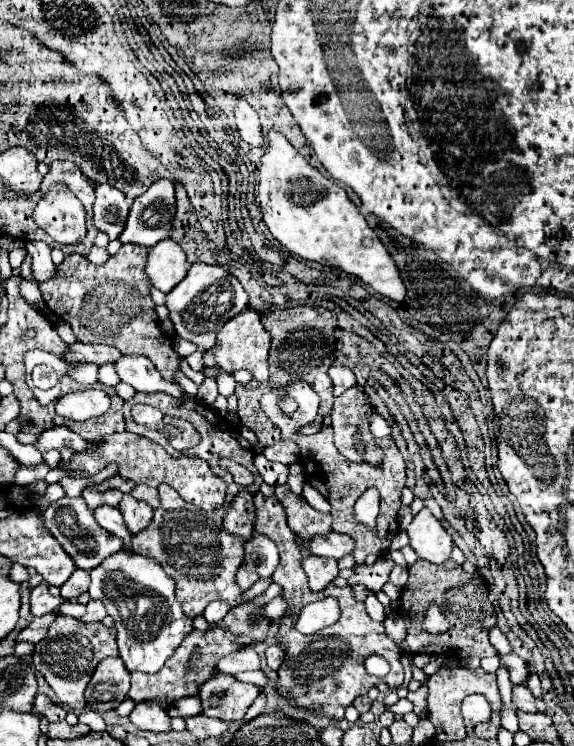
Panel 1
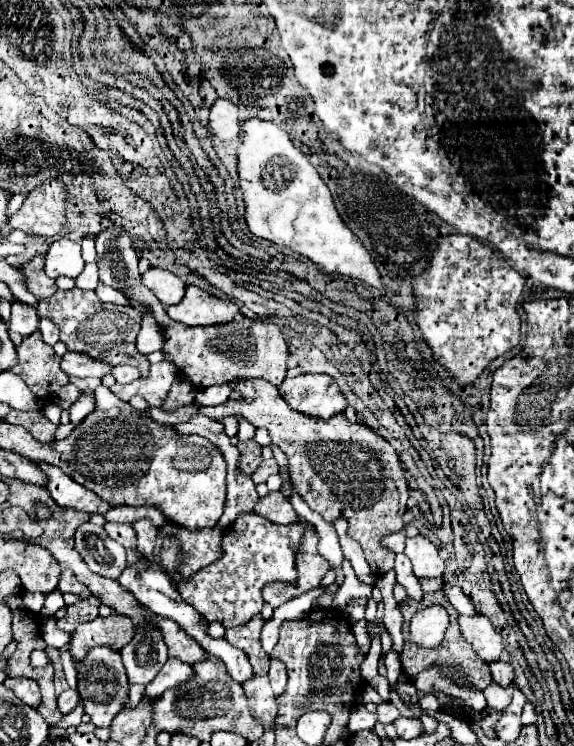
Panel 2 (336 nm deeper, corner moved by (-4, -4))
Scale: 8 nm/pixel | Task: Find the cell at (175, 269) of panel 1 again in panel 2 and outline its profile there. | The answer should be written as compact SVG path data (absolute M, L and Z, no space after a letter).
M148 268L146 274L142 276L142 284L154 292L154 296L164 304L164 306L172 306L176 302L180 302L184 298L186 286L184 282L174 276L168 270L162 268Z

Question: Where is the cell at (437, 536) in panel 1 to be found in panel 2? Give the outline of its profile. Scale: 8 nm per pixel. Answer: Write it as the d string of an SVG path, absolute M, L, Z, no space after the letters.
M416 536L406 540L404 554L412 562L412 572L416 578L440 578L444 572L444 560L440 558L438 546L428 538Z

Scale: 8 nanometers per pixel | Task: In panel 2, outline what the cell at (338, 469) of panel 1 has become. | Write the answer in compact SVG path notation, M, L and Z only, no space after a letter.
M236 380L230 386L242 392L244 400L228 400L220 406L198 406L200 414L216 422L232 416L244 418L256 428L264 426L272 442L286 452L290 460L290 476L302 500L328 522L336 516L348 518L348 534L360 542L376 576L392 570L394 552L384 550L380 546L380 538L404 528L402 516L408 500L408 484L396 450L372 428L352 424L344 414L320 420L292 410L280 396L278 388L264 380Z

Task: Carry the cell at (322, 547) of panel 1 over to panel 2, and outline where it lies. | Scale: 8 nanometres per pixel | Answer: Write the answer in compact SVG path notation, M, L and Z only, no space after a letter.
M242 512L224 530L222 556L208 568L202 568L192 578L176 586L180 598L194 606L204 622L222 622L224 628L240 626L248 622L254 614L262 610L262 588L270 582L295 584L297 571L294 556L300 546L300 536L304 534L304 524L278 526L266 522L254 512Z

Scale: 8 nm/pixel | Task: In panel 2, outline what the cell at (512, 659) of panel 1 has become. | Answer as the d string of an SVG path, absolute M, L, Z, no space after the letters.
M474 614L474 616L458 616L458 624L460 624L460 632L466 638L466 642L472 644L474 652L484 660L500 660L504 654L504 646L502 646L502 638L500 634L492 628L490 620L486 616Z

